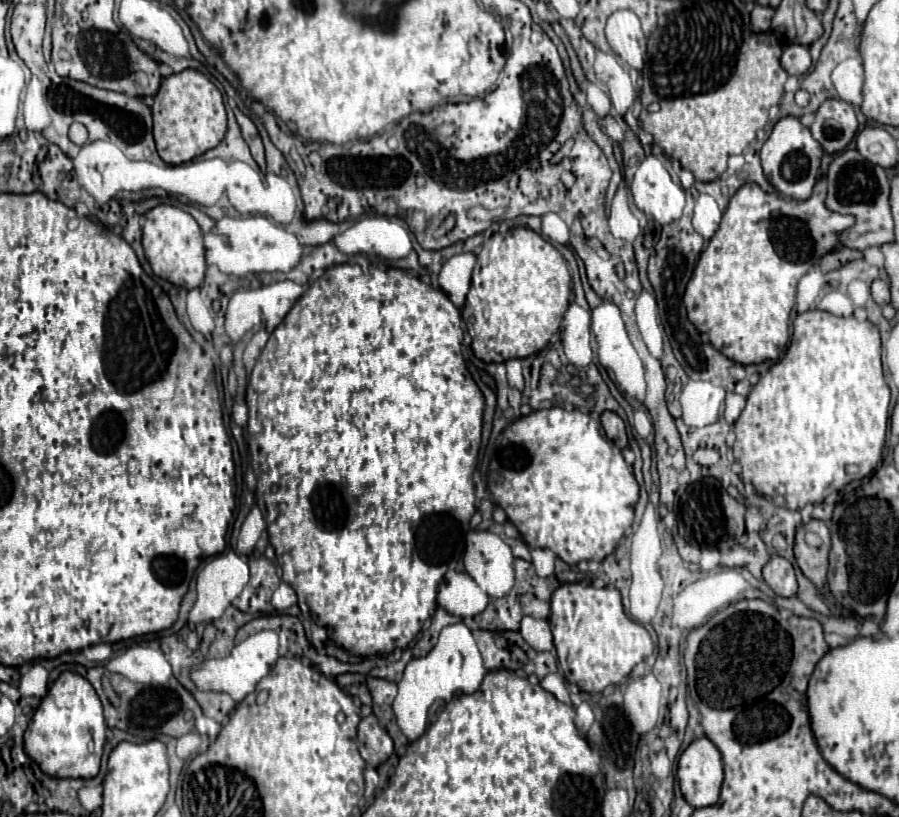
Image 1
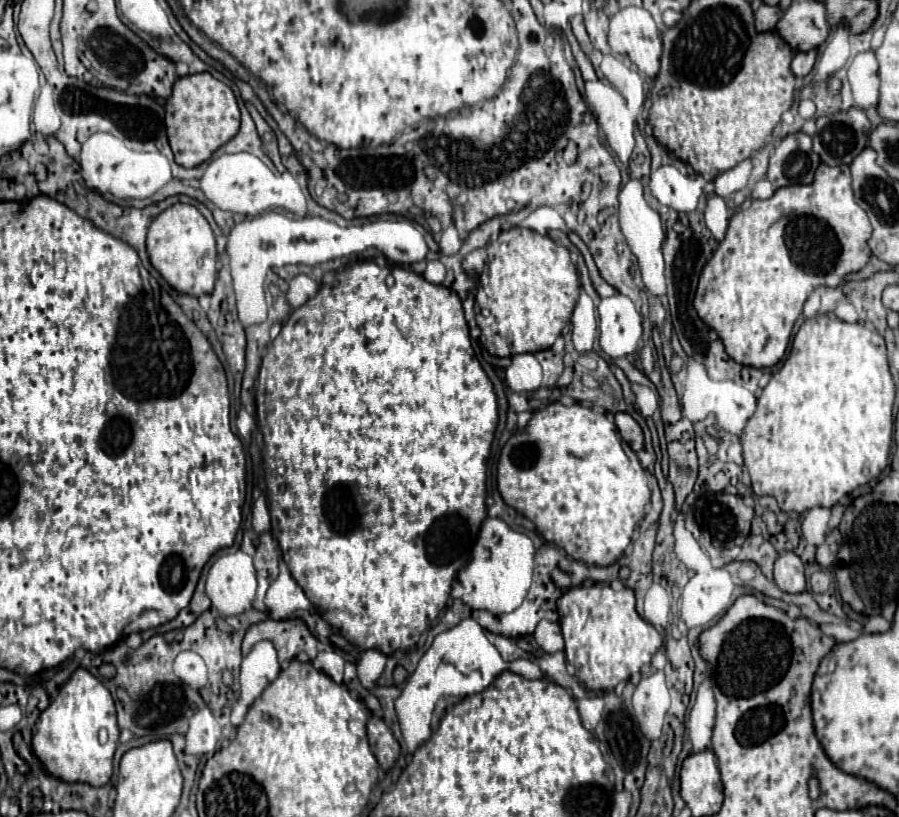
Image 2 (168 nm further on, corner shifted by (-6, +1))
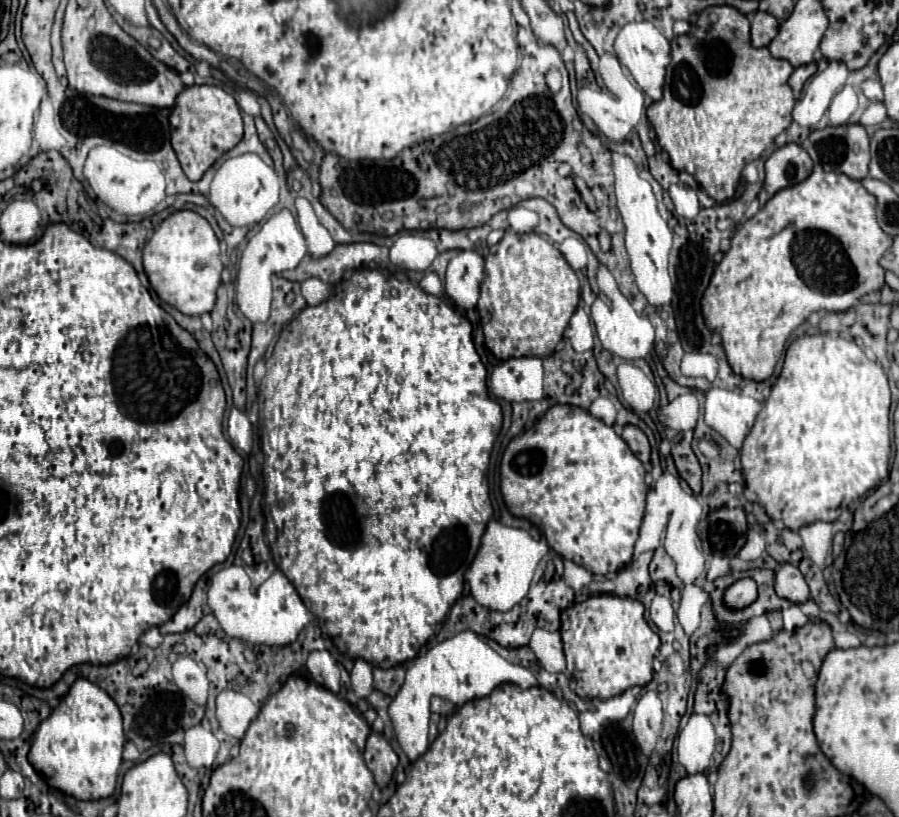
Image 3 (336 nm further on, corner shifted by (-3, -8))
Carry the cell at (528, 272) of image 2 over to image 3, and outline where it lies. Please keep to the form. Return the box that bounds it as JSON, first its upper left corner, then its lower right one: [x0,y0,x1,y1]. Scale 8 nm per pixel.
[477,232,579,360]

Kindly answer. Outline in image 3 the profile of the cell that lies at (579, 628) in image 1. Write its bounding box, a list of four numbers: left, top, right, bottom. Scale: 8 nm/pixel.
[561,594,659,700]

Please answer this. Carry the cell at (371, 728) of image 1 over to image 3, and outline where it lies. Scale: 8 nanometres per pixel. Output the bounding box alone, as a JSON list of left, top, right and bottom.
[365,732,397,788]

